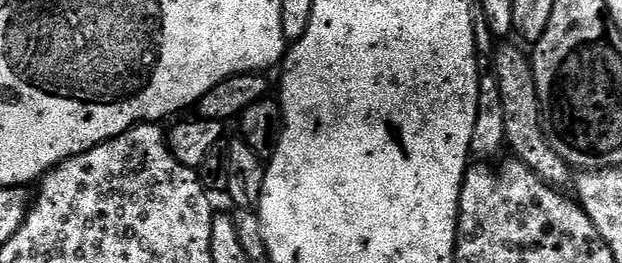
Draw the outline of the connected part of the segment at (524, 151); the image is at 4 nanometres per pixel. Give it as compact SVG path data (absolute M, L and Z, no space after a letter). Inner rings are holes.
M504 42L500 49L496 52L496 68L494 75L498 78L498 86L502 90L502 111L506 114L506 144L515 159L521 160L525 166L538 178L542 178L547 184L551 184L554 188L561 190L567 189L573 183L574 172L567 161L563 160L554 149L548 145L547 138L544 136L543 126L540 120L540 106L538 98L538 87L535 86L534 70L529 53L523 52L520 48L508 44L512 42Z

